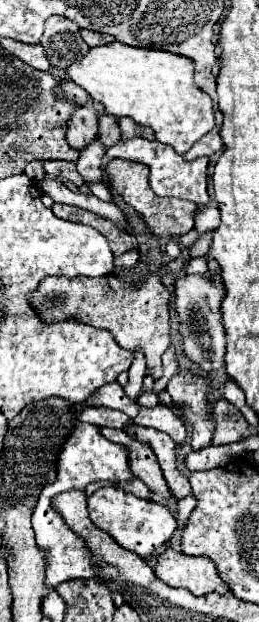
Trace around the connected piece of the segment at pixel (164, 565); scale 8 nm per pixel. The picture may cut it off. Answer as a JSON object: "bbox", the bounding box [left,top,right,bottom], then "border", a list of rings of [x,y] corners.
{"bbox":[154,547,228,595],"border":[[[168,547],[164,553],[158,555],[154,573],[158,579],[162,579],[170,587],[184,587],[192,595],[228,595],[226,583],[220,579],[218,569],[212,561],[204,557],[190,557],[176,553],[172,547]]]}

